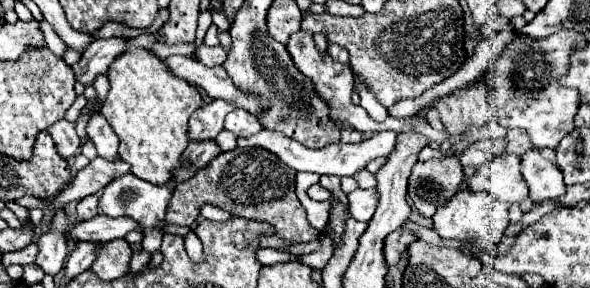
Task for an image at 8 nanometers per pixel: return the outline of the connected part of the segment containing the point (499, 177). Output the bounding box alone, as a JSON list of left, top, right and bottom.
[461,154,527,204]

